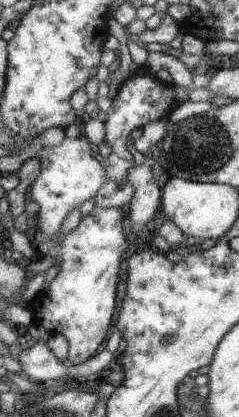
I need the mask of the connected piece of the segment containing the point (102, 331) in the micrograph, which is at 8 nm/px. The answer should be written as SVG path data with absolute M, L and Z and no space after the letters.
M95 205L93 210L81 218L79 225L67 234L60 234L60 231L46 235L40 227L38 227L38 218L36 214L27 218L27 230L25 231L28 236L31 247L33 250L46 258L52 256L55 264L60 266L55 278L50 282L46 290L40 290L36 294L36 298L30 301L26 309L32 314L31 324L38 324L43 326L49 334L63 334L66 337L69 345L69 358L68 363L77 365L84 362L94 354L100 344L104 342L108 333L108 328L111 326L114 312L116 312L116 300L118 296L118 278L120 278L120 263L127 260L127 252L130 251L128 244L130 240L126 238L124 233L124 212L121 207L98 207Z

